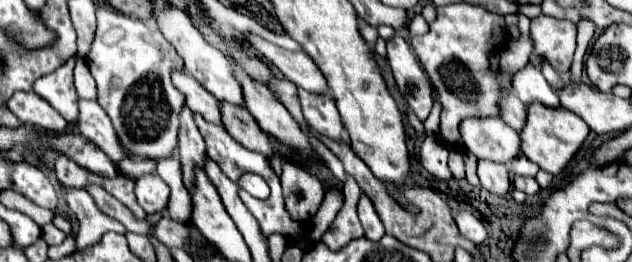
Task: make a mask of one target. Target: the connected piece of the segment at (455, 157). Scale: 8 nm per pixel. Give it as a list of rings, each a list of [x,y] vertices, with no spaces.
[[[450,151],[448,167],[450,167],[454,179],[462,179],[464,177],[464,161],[462,161],[462,155],[458,151]]]

